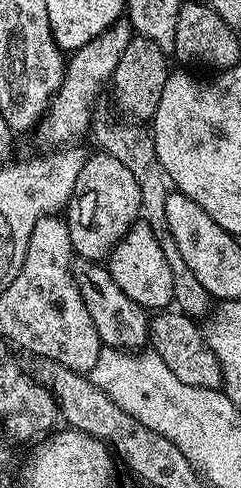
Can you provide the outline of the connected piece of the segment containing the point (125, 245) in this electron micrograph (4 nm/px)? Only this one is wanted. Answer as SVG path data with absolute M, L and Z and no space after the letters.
M138 220L122 236L122 240L106 259L110 276L114 276L114 284L134 300L134 304L143 306L149 312L164 312L173 305L174 283L170 272L169 261L162 252L162 244L158 244L154 236L154 228L143 220Z

